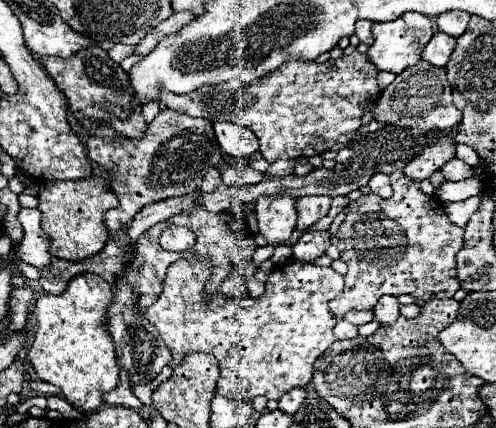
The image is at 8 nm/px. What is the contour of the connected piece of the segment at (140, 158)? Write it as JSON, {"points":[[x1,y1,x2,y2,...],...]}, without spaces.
{"points":[[164,108,140,140,124,138,112,142,102,138,88,138,86,150,88,158,106,170,112,190,120,200,120,206,108,210,104,216,108,232,118,238,120,248,130,244,124,234,124,226,134,218,136,212,152,202,198,190,202,176,222,162,222,150,218,142,212,140,212,124,204,118,192,118,172,108]]}

